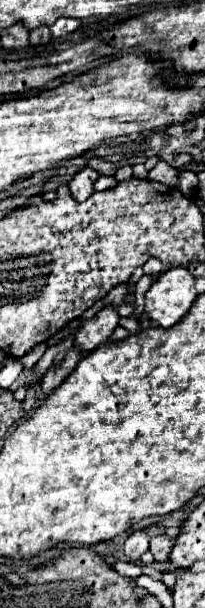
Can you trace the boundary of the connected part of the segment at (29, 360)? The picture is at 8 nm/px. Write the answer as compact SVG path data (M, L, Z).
M37 344L37 346L31 348L23 358L19 358L19 362L23 364L23 368L31 370L31 368L41 360L41 356L45 354L45 350L47 350L47 344Z

